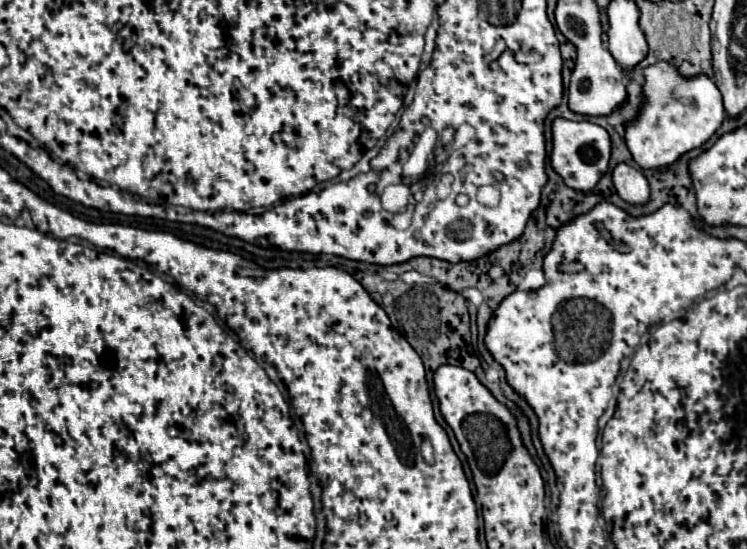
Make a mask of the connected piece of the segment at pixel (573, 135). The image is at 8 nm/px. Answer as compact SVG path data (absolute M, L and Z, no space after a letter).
M557 117L551 125L551 167L563 175L567 187L577 191L591 191L601 175L607 171L609 157L611 157L611 141L603 127L593 125L589 121L569 121Z

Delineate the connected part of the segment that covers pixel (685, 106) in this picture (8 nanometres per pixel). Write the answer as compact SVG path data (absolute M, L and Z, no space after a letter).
M659 61L643 69L643 103L639 115L625 123L625 143L633 159L643 169L667 169L679 155L701 147L723 123L725 109L721 93L707 75L687 79L669 61Z

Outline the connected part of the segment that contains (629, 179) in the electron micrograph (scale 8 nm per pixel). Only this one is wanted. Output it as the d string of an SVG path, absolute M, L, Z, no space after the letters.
M619 163L613 169L613 185L619 197L627 203L645 203L649 199L649 183L639 169Z

